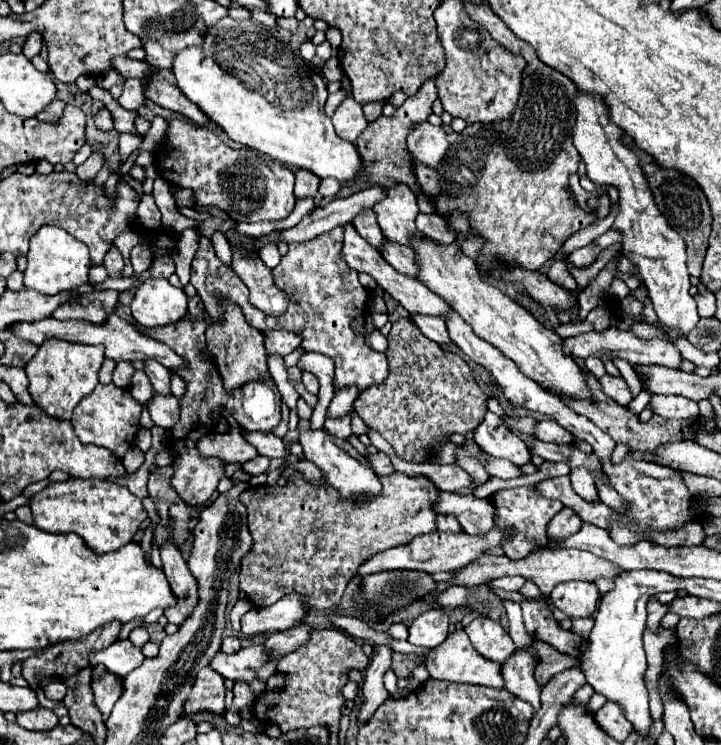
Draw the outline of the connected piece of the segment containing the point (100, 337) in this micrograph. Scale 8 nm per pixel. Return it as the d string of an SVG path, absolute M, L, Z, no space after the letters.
M116 313L108 315L104 323L96 325L96 323L86 323L86 321L58 321L54 317L46 317L46 319L40 319L40 321L34 321L34 323L14 323L8 327L8 331L12 331L14 335L18 335L20 339L26 339L30 343L36 343L36 345L42 345L46 339L64 339L64 341L70 341L70 343L80 343L80 345L104 345L106 347L106 357L112 359L114 363L120 363L120 361L144 361L144 359L156 359L160 361L164 367L168 367L170 371L186 365L186 361L182 357L178 357L170 347L166 347L164 343L160 341L154 341L146 335L140 335L134 325L130 325L128 321L120 319Z

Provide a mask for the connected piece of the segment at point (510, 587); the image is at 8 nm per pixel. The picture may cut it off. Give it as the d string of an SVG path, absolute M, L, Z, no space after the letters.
M502 577L502 579L494 579L488 583L490 587L498 587L504 591L518 591L524 585L522 577Z

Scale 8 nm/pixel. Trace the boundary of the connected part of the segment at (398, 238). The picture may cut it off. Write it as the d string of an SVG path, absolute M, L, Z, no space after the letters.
M398 183L386 189L386 199L376 203L372 209L386 239L410 245L410 237L416 237L414 217L420 213L416 195L410 191L410 187L402 187L402 183Z

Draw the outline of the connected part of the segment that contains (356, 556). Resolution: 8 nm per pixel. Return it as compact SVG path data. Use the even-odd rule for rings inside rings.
M300 471L290 475L284 487L248 487L240 495L240 501L248 509L248 529L254 539L252 551L242 559L240 565L240 589L246 593L246 597L254 605L266 607L274 605L278 599L282 599L282 595L298 593L310 599L310 607L320 611L332 609L340 603L348 581L356 575L358 567L366 559L390 547L406 545L410 539L422 533L436 531L438 513L434 513L430 505L436 501L438 489L432 481L426 477L408 477L396 471L378 479L382 479L382 495L378 495L378 499L370 499L366 507L346 503L346 499L342 499L342 495L338 495L338 491L334 491L324 477L318 481L308 481Z

